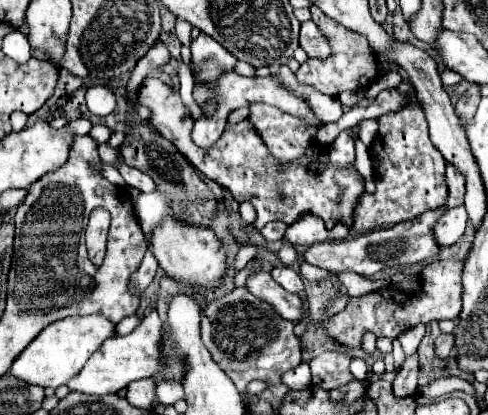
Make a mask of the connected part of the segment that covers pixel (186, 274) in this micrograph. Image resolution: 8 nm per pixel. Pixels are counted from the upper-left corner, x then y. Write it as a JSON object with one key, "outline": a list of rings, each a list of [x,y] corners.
{"outline":[[[164,215],[160,225],[154,229],[154,233],[146,235],[146,243],[152,255],[158,259],[160,267],[166,273],[170,273],[170,277],[190,285],[216,287],[226,269],[226,255],[214,231],[208,227],[184,223],[174,215]]]}

